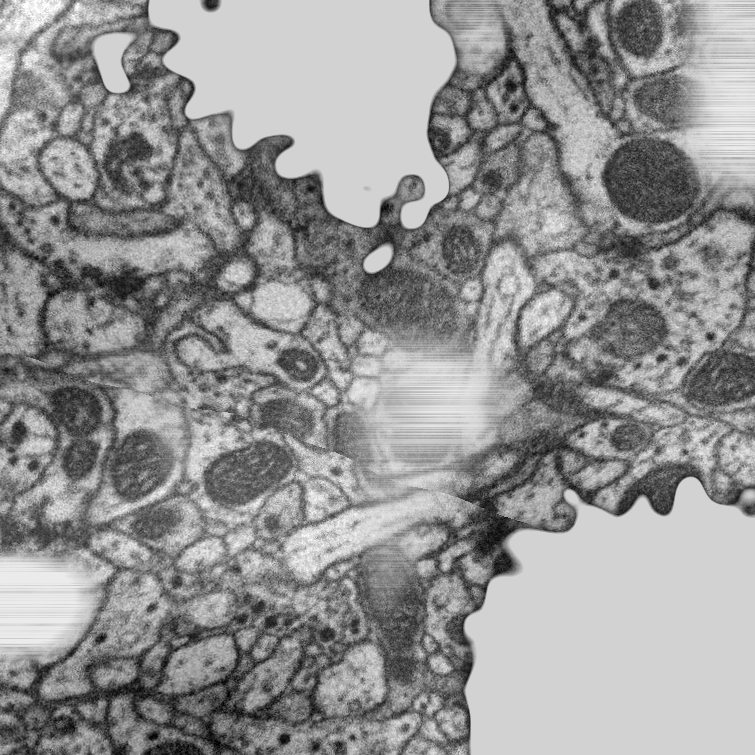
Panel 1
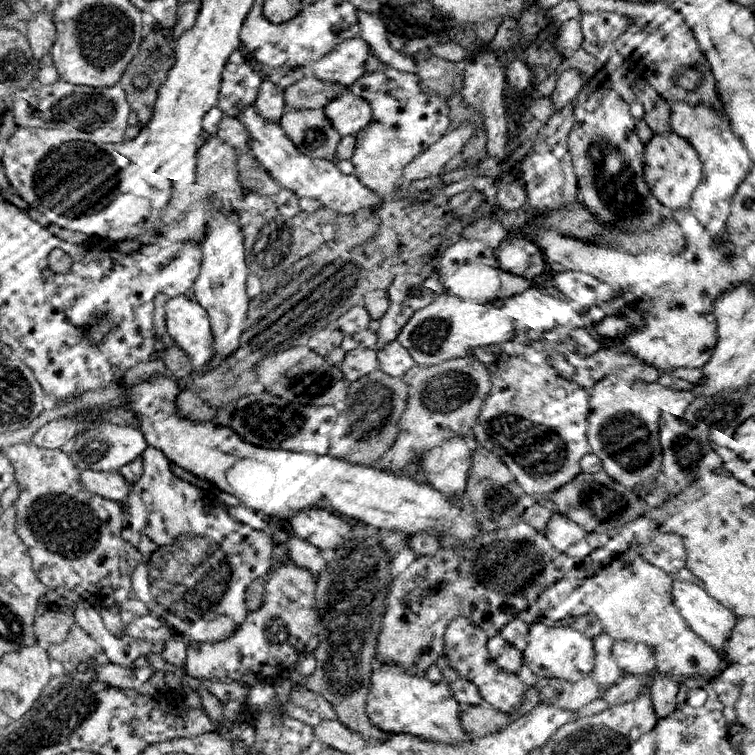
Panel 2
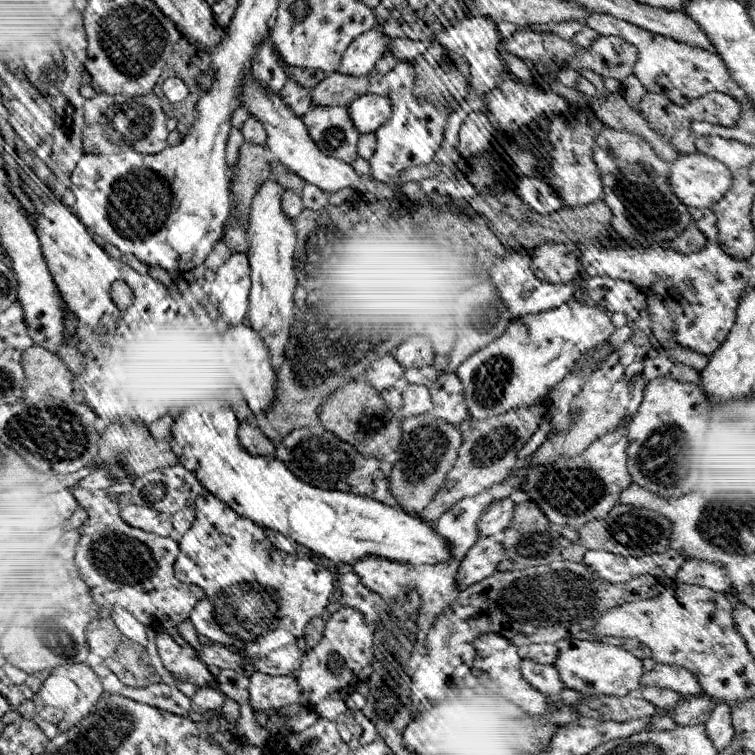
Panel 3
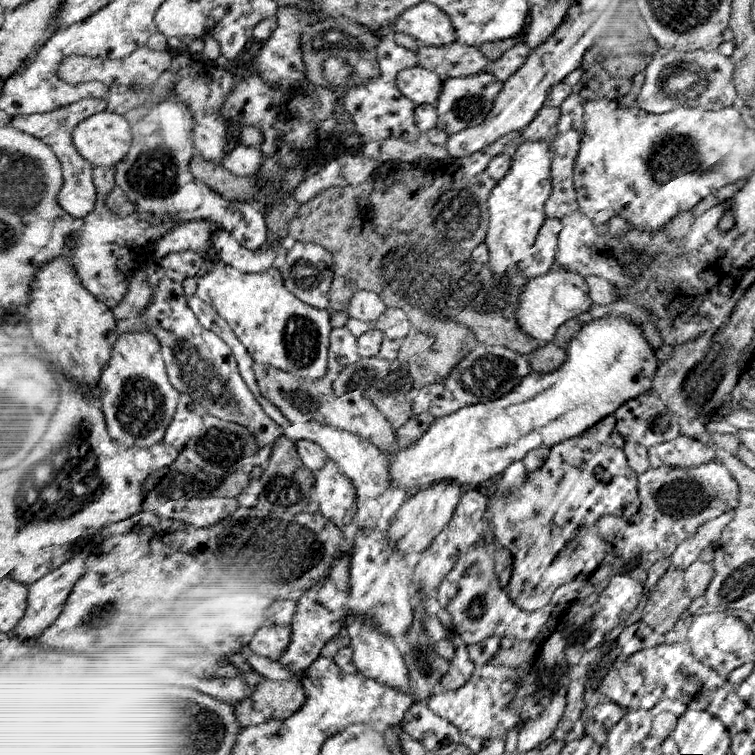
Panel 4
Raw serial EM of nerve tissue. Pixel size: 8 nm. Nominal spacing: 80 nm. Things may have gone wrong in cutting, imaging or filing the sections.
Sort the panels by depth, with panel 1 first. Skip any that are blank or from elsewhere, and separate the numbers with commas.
1, 2, 3, 4

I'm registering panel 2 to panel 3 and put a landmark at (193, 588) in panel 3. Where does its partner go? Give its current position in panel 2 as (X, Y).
(138, 556)

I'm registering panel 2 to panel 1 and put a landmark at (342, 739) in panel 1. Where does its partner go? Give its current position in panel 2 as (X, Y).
(416, 752)

